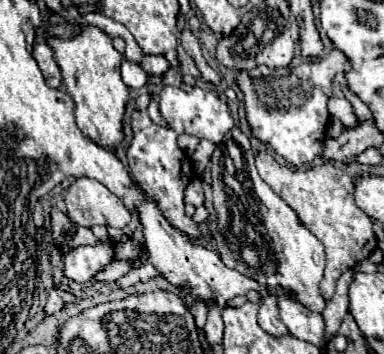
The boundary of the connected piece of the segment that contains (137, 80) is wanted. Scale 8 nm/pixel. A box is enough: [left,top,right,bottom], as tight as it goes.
[121,62,147,88]

